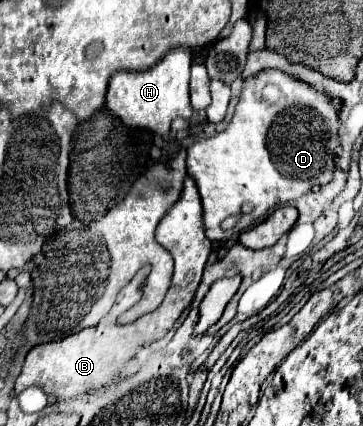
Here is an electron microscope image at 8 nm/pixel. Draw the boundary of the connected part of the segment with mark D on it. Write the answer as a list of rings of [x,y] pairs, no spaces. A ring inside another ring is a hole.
[[[261,70],[261,72],[257,72],[257,74],[249,76],[249,78],[245,78],[245,82],[243,82],[243,92],[241,92],[241,96],[239,96],[239,104],[237,104],[237,108],[235,108],[235,114],[233,114],[229,126],[227,126],[223,132],[211,136],[211,138],[205,138],[205,140],[197,140],[197,142],[193,142],[193,144],[187,148],[187,172],[189,172],[189,176],[195,178],[197,188],[199,188],[199,194],[201,194],[201,202],[203,202],[203,228],[205,228],[207,238],[209,238],[209,240],[229,240],[233,234],[239,234],[239,232],[243,232],[245,228],[249,228],[251,222],[259,220],[259,218],[261,218],[263,214],[267,214],[273,206],[279,206],[279,204],[297,200],[297,198],[301,198],[303,194],[307,194],[307,192],[309,192],[311,188],[315,188],[315,186],[325,186],[325,184],[329,184],[331,178],[333,178],[333,170],[335,170],[335,150],[337,150],[339,144],[341,144],[339,128],[341,128],[341,120],[339,120],[337,110],[333,108],[331,98],[329,98],[327,92],[317,90],[317,88],[313,88],[311,84],[307,84],[307,82],[303,82],[303,80],[297,80],[297,78],[293,78],[293,76],[289,76],[289,74],[281,72],[281,70]],[[243,202],[251,202],[251,204],[255,206],[253,212],[251,212],[249,216],[241,216],[241,220],[237,222],[237,226],[235,226],[233,230],[223,232],[221,226],[219,226],[221,220],[225,220],[229,214],[239,214]]]

